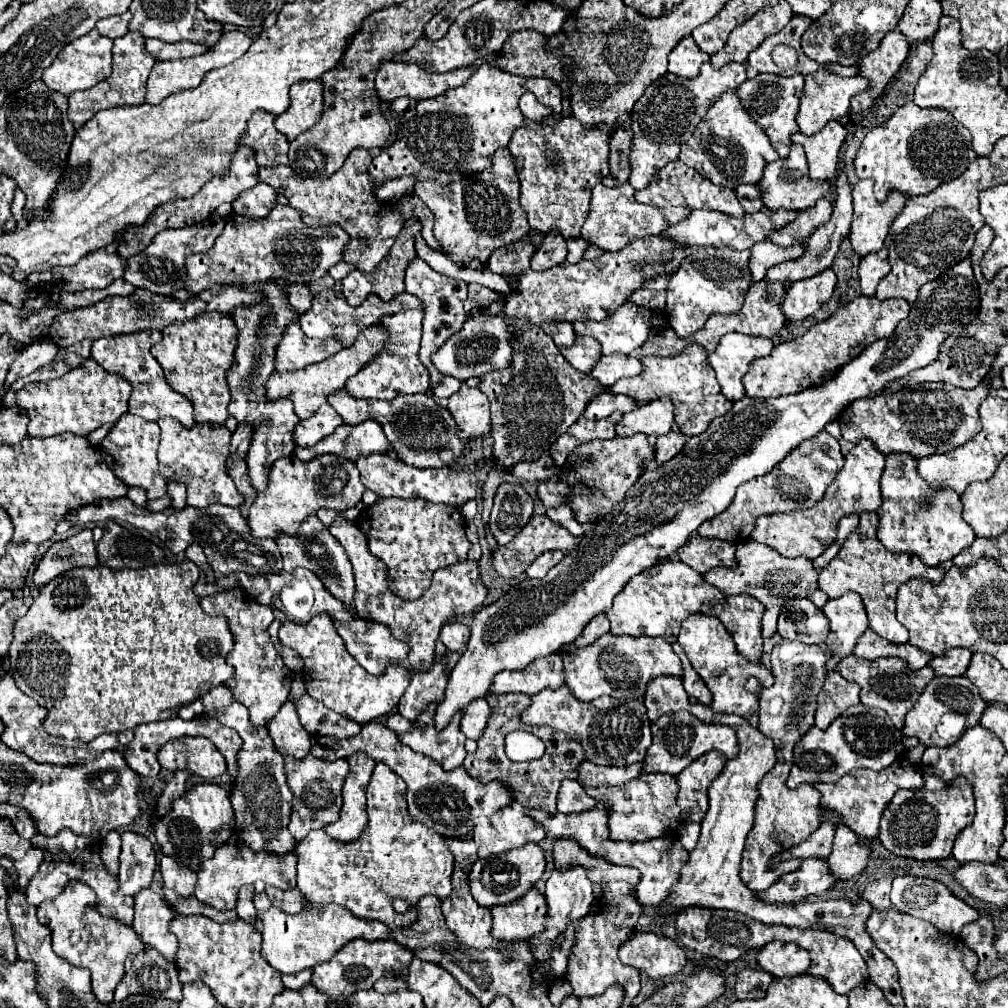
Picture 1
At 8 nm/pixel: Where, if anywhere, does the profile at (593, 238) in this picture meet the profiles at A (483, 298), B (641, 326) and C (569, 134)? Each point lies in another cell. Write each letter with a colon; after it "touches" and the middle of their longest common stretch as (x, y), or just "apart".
A: apart
B: apart
C: touches (588, 208)

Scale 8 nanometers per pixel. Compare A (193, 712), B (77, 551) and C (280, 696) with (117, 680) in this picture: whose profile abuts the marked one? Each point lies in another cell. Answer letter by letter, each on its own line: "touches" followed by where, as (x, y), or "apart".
A: touches (186, 704)
B: touches (68, 570)
C: touches (231, 636)

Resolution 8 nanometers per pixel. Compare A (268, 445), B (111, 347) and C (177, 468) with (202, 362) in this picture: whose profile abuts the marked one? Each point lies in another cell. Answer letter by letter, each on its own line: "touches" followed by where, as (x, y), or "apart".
A: touches (231, 364)
B: touches (167, 381)
C: touches (209, 422)

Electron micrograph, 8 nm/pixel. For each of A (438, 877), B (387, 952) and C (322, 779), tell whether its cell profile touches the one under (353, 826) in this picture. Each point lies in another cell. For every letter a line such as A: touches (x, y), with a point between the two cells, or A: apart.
A: touches (366, 811)
B: apart
C: touches (341, 794)

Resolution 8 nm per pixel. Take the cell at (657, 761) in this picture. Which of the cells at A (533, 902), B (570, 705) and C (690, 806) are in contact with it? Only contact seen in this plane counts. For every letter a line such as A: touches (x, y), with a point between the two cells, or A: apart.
A: apart
B: touches (651, 741)
C: touches (703, 754)

